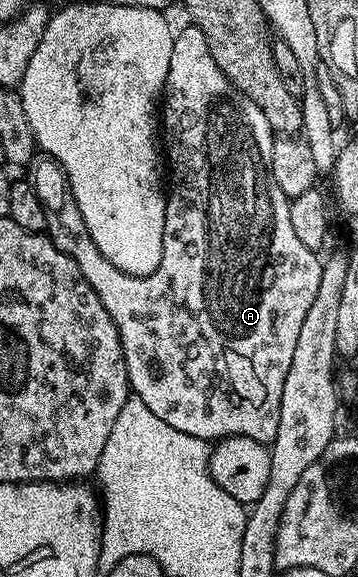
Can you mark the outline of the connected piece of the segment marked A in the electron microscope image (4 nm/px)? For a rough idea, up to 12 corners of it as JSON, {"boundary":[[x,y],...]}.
{"boundary":[[175,31],[153,274],[55,159],[47,238],[165,425],[270,445],[323,264],[265,113]]}

